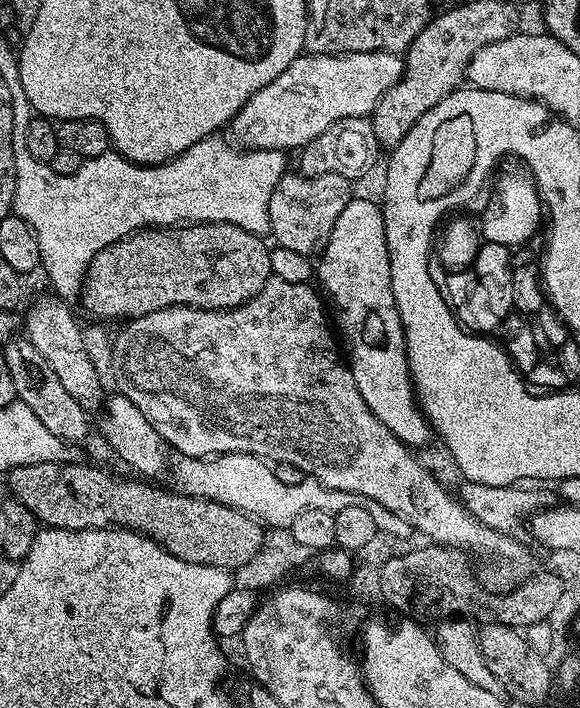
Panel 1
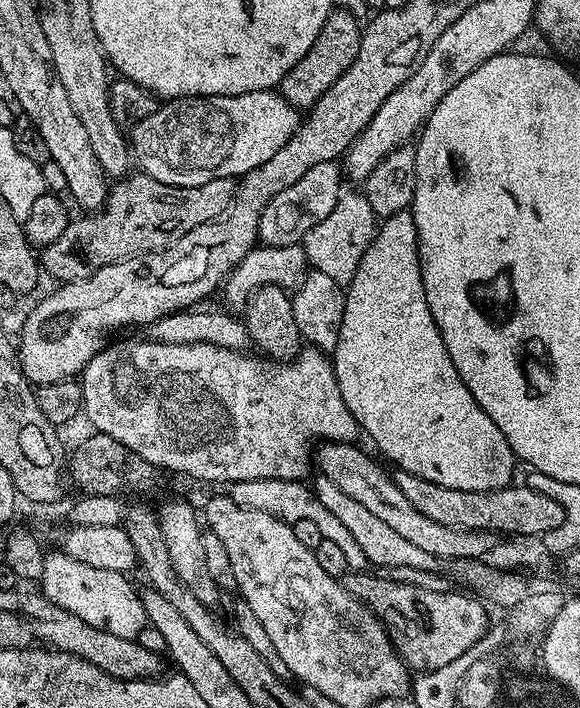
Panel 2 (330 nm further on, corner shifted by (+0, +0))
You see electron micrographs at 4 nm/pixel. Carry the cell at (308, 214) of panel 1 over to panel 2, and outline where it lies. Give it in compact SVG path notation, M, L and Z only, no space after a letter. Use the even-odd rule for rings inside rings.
M345 191L338 198L334 210L305 234L302 247L309 265L315 271L327 274L329 278L334 278L341 286L347 286L352 281L354 274L358 270L358 264L362 262L362 254L370 246L370 242L376 236L378 227L378 217L370 206L370 202L364 197L363 191Z

